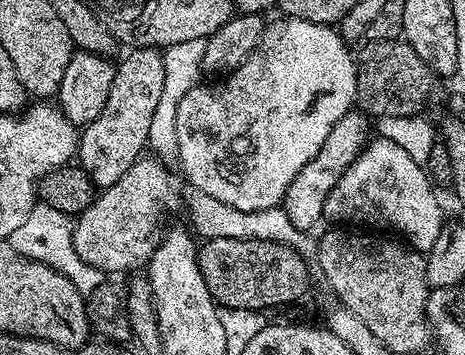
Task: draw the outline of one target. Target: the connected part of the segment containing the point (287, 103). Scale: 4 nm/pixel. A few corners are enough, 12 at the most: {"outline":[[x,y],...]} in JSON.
{"outline":[[279,16],[177,107],[178,165],[280,205],[356,105],[334,25]]}

